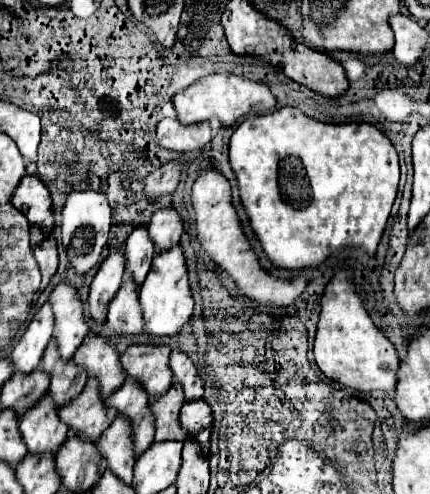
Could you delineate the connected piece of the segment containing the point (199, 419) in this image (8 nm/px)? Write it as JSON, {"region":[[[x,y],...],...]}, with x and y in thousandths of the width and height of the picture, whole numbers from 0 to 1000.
{"region":[[[451,808],[451,816],[428,816],[419,832],[419,856],[437,872],[442,885],[451,885],[474,917],[488,913],[488,877],[493,877],[493,828],[488,820],[470,808]]]}

